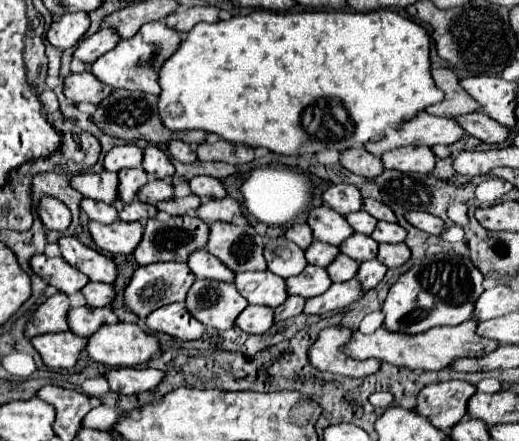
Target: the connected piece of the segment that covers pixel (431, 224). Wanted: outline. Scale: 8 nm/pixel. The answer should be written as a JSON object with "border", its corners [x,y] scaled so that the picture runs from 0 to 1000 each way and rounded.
{"border":[[[788,478],[780,488],[780,497],[807,524],[827,528],[827,533],[846,533],[854,524],[854,501],[830,483],[815,483],[815,478]]]}

